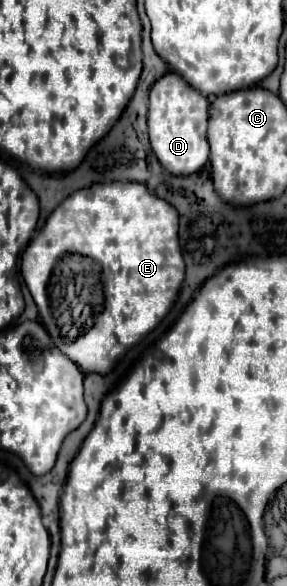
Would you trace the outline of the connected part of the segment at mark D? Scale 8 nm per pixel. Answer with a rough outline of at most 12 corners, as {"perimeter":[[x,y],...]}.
{"perimeter":[[177,73],[149,95],[149,139],[171,175],[209,159],[209,101]]}

